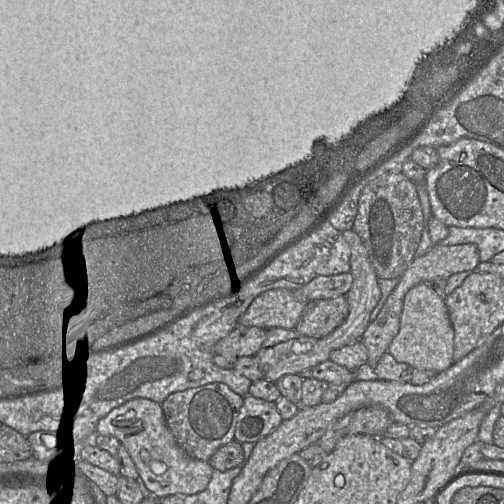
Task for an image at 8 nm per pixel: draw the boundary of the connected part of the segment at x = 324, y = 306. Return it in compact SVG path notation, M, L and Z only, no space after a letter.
M346 296L320 299L306 304L294 328L301 335L323 338L340 326L349 314Z

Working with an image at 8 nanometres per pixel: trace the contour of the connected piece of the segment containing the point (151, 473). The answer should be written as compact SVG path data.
M146 398L129 400L101 419L97 429L98 435L115 437L126 448L144 486L159 499L197 494L211 479L214 469L210 464L190 457L178 445L167 426L160 403Z

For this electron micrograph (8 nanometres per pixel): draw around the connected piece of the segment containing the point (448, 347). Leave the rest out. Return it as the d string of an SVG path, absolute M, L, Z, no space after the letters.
M426 282L415 285L405 295L400 329L388 351L398 362L434 373L442 372L454 363L454 329L445 298L437 295Z

